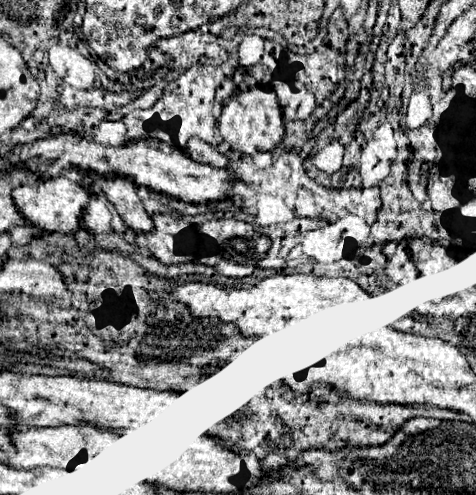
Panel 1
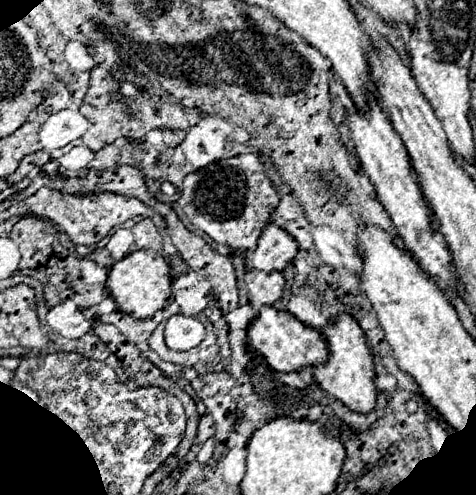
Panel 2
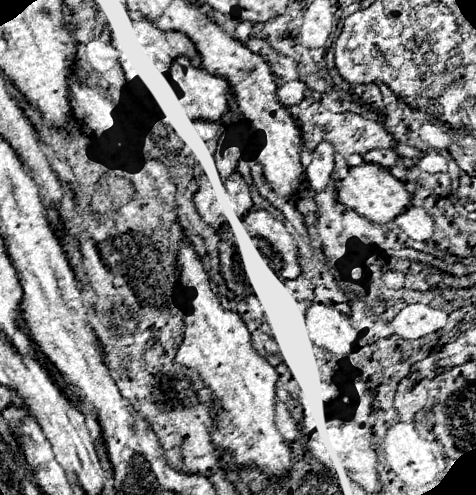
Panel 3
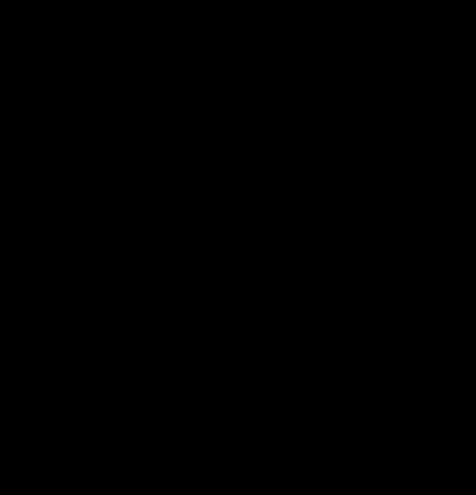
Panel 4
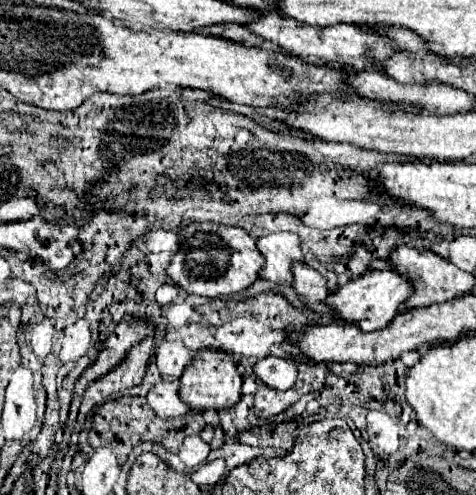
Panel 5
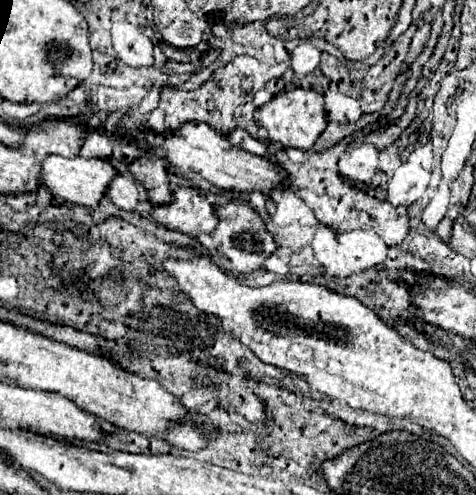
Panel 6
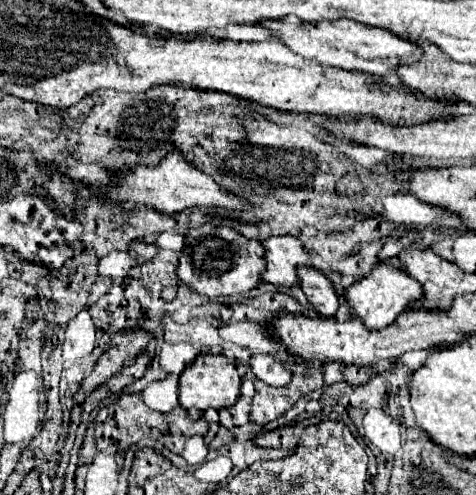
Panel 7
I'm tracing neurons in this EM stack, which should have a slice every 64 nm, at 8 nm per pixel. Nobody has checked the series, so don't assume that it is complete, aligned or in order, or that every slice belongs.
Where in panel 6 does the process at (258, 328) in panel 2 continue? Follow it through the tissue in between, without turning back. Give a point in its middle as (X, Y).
(82, 181)

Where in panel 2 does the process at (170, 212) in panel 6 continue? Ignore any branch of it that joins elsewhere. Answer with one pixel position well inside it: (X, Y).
(276, 249)

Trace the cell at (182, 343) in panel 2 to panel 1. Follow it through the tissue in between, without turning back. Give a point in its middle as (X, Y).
(198, 150)

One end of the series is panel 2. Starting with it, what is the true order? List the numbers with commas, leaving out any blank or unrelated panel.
2, 5, 7, 3, 1, 6

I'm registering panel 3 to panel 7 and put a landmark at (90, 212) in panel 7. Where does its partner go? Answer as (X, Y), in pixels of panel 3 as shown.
(285, 393)

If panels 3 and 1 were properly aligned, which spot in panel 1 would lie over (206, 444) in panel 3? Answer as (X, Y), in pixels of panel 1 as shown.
(380, 398)

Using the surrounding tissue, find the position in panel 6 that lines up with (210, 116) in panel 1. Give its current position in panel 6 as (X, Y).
(254, 106)

